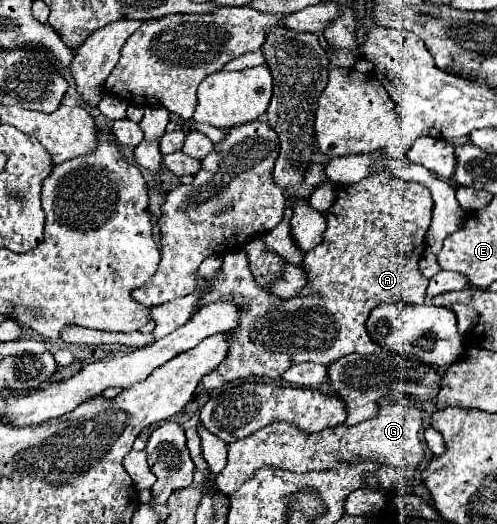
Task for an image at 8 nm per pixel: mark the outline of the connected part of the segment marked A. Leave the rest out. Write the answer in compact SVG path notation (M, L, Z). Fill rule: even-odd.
M379 172L357 184L339 186L335 204L327 212L323 212L327 218L323 242L311 252L307 252L303 260L303 270L307 270L309 274L309 286L305 286L305 294L299 294L291 300L277 300L277 296L271 296L257 286L243 250L227 252L223 256L223 266L217 274L217 280L211 282L207 294L201 300L201 306L215 300L233 300L241 306L241 324L233 332L233 342L227 358L221 362L221 366L217 366L201 380L203 386L221 388L225 382L233 382L245 376L277 378L289 366L299 362L315 362L329 366L331 362L347 354L385 352L383 346L371 340L365 322L369 318L369 312L381 302L425 302L429 280L421 274L419 260L425 250L425 234L429 230L431 210L433 200L425 186L395 178L391 172Z

